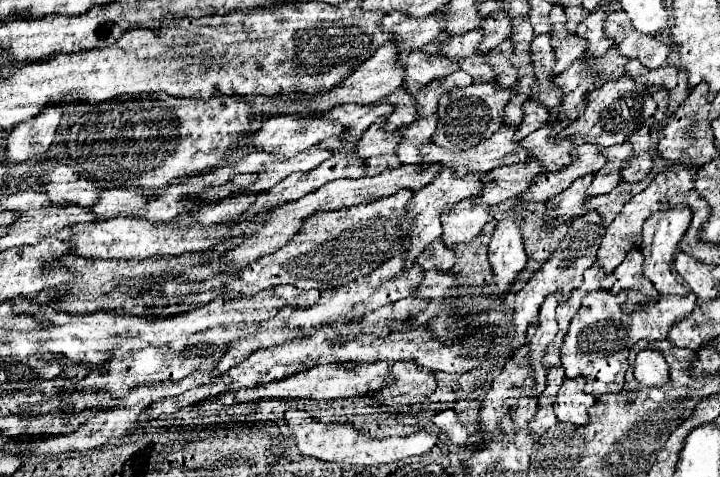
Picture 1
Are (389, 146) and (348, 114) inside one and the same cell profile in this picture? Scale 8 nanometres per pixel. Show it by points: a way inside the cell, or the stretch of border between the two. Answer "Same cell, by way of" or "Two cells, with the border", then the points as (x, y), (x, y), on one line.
Two cells, with the border (352, 144), (356, 140), (359, 140), (363, 136), (363, 133), (373, 123), (376, 123), (378, 120), (380, 120), (380, 118), (385, 119)

